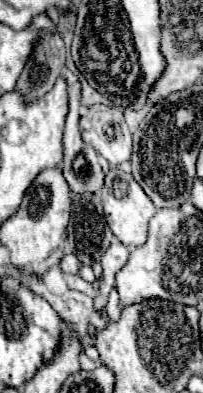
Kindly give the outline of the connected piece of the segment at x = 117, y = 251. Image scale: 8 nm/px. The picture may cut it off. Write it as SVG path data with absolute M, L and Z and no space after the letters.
M113 240L111 246L105 250L105 254L101 256L101 266L103 266L103 282L99 286L99 294L94 300L94 310L100 316L105 317L105 305L109 290L115 284L115 274L125 266L129 258L129 250L127 246L123 246L119 240Z

